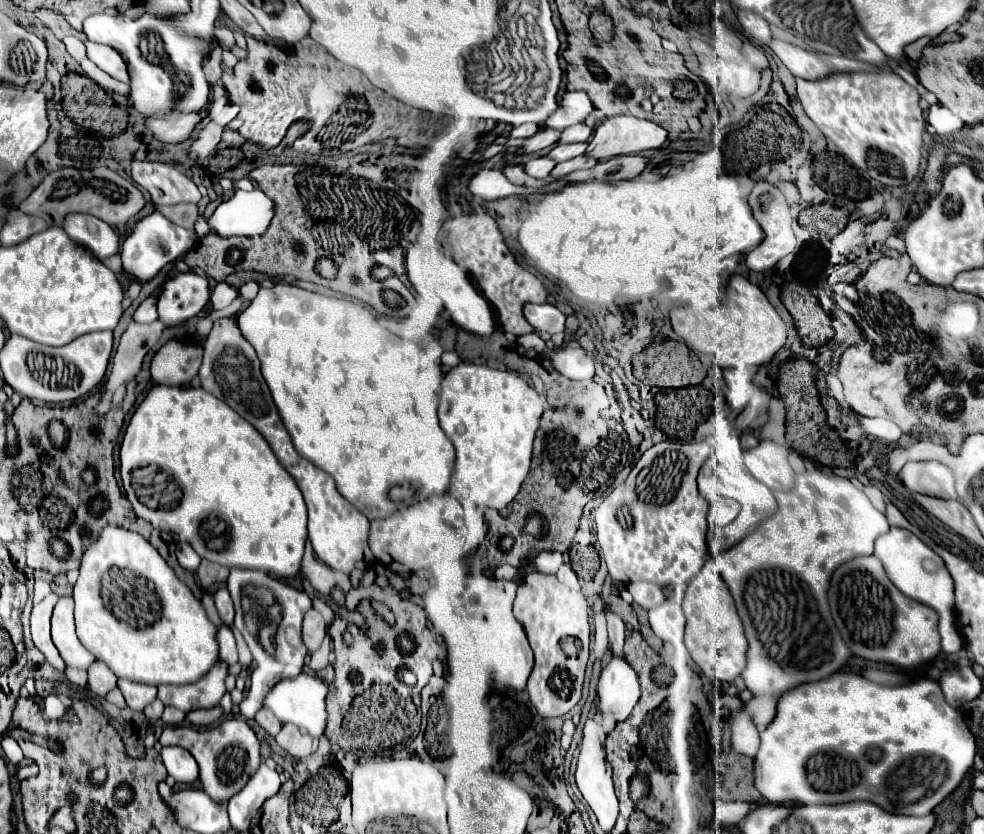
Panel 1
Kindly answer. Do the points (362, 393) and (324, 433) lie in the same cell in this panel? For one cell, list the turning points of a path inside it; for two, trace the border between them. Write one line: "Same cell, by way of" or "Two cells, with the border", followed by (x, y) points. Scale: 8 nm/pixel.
Same cell, by way of (345, 410)

